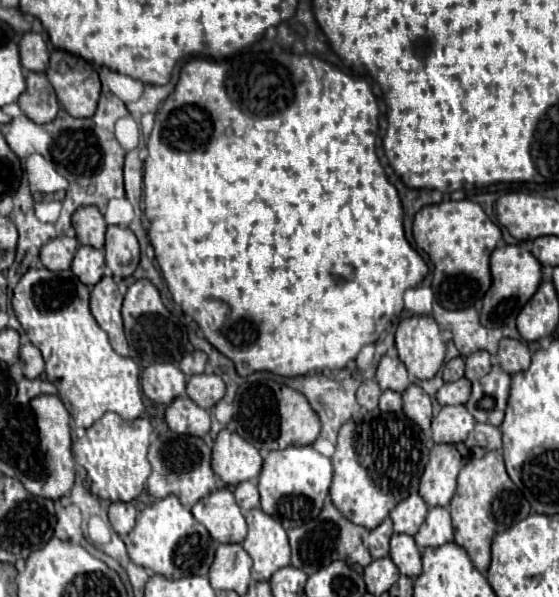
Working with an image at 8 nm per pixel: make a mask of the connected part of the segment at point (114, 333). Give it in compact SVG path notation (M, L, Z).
M102 277L100 283L94 285L90 297L90 309L98 325L108 333L110 343L116 353L128 355L128 341L122 327L122 295L112 277Z

